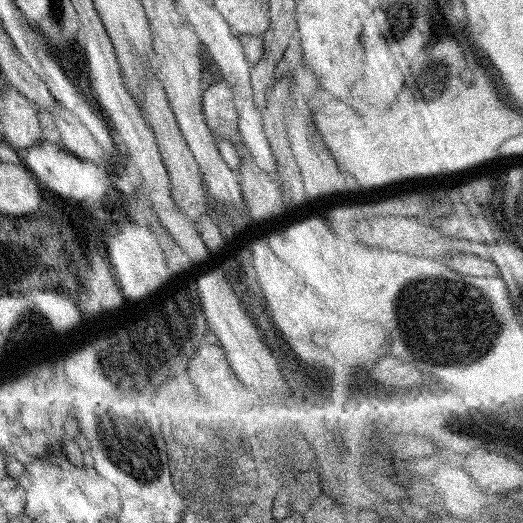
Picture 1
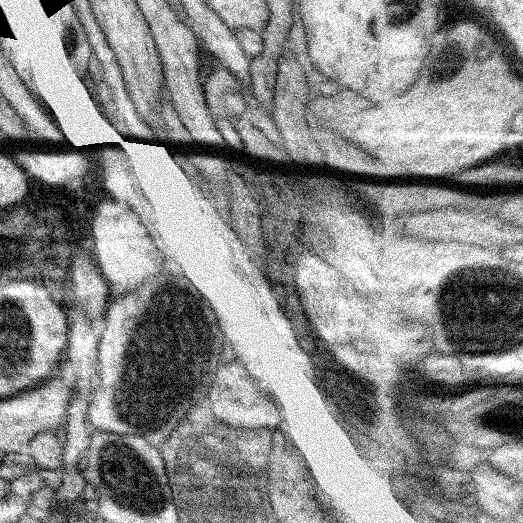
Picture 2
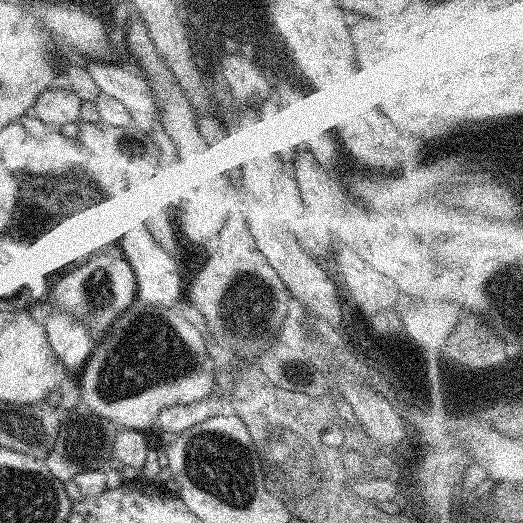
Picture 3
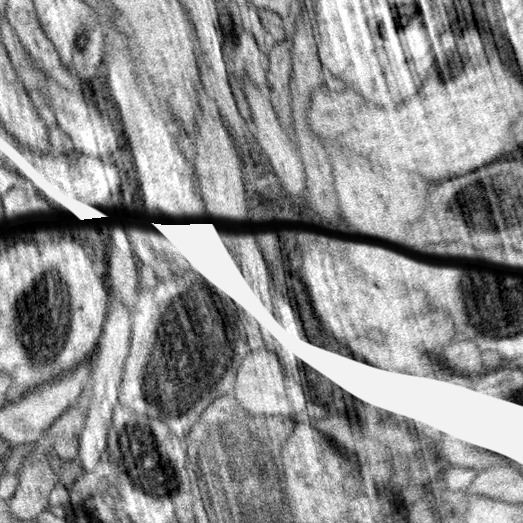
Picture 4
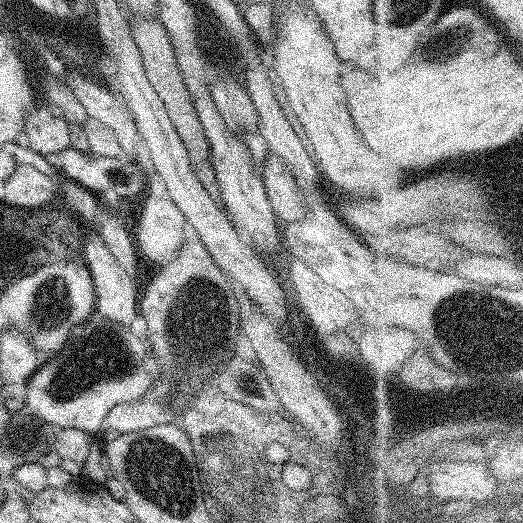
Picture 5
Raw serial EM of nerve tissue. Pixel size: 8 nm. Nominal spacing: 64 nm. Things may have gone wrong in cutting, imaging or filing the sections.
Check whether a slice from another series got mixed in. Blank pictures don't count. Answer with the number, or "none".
none

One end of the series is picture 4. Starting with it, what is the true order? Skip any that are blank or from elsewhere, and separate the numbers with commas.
4, 2, 1, 5, 3

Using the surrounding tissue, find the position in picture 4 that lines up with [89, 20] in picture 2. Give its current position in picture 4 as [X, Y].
[104, 1]

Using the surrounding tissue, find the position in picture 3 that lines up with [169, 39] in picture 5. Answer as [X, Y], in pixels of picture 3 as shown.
[174, 7]

